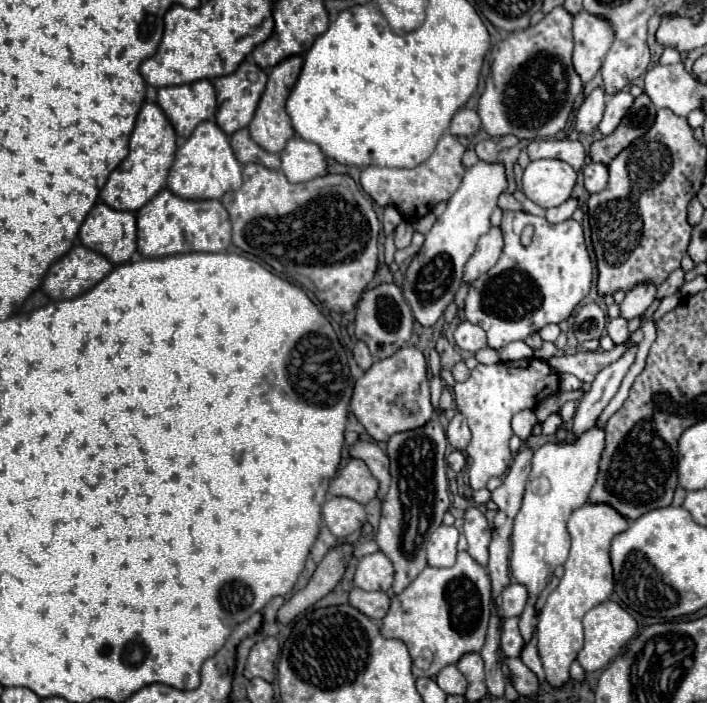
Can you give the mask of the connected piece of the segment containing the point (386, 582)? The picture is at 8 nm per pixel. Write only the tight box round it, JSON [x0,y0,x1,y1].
[353,552,393,592]

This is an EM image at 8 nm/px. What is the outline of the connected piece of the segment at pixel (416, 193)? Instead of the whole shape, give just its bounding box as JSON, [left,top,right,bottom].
[359,134,467,222]

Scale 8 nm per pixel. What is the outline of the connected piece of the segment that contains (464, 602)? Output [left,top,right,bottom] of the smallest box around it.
[381,552,491,678]

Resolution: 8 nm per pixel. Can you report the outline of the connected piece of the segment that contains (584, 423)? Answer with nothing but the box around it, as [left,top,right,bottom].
[571,348,637,438]

